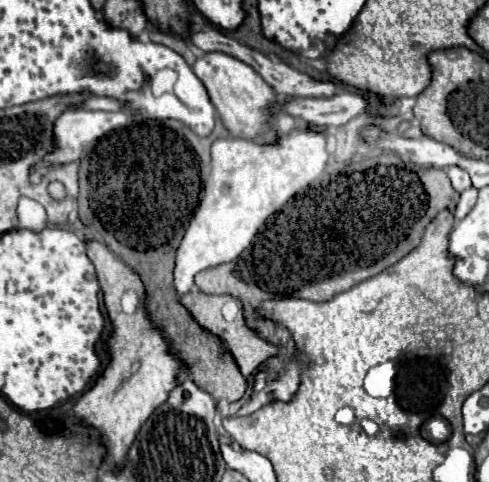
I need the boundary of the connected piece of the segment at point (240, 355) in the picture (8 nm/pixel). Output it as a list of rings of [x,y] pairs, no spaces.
[[[192,290],[192,292],[188,292],[188,294],[182,296],[182,304],[190,310],[190,314],[198,320],[198,324],[202,328],[206,328],[212,334],[216,334],[216,336],[222,338],[222,342],[230,348],[230,352],[234,354],[234,358],[236,358],[236,362],[238,362],[238,366],[240,366],[240,370],[242,370],[242,374],[246,378],[254,376],[268,358],[274,358],[274,356],[282,354],[282,348],[280,346],[270,344],[268,340],[264,340],[256,330],[252,330],[246,324],[244,306],[234,296],[228,296],[228,294],[214,296],[214,294],[204,294],[200,290]]]

